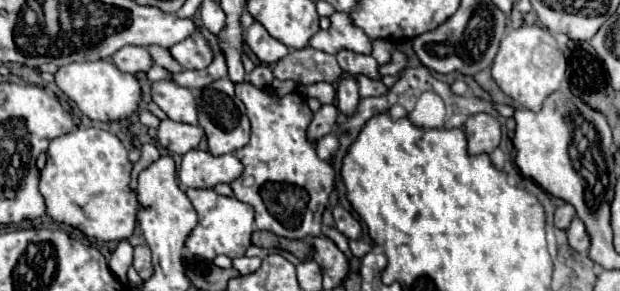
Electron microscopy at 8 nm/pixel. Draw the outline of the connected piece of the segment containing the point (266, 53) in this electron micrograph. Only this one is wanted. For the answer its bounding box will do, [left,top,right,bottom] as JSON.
[244,23,288,65]

